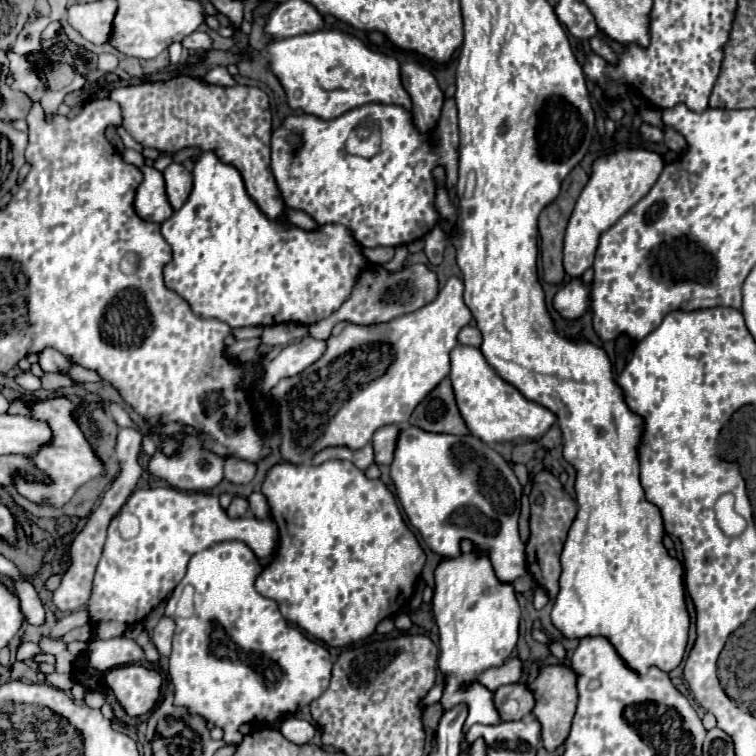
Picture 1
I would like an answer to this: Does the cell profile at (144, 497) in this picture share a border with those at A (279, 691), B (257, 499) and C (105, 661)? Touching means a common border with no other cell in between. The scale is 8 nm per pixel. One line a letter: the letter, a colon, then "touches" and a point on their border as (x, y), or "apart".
A: touches (205, 549)
B: touches (261, 517)
C: touches (108, 638)

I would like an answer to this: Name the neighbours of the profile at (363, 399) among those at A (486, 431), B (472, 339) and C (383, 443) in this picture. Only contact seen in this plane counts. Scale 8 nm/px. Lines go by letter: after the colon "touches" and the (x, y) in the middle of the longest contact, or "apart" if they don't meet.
A: touches (449, 359)
B: touches (460, 330)
C: touches (382, 426)

